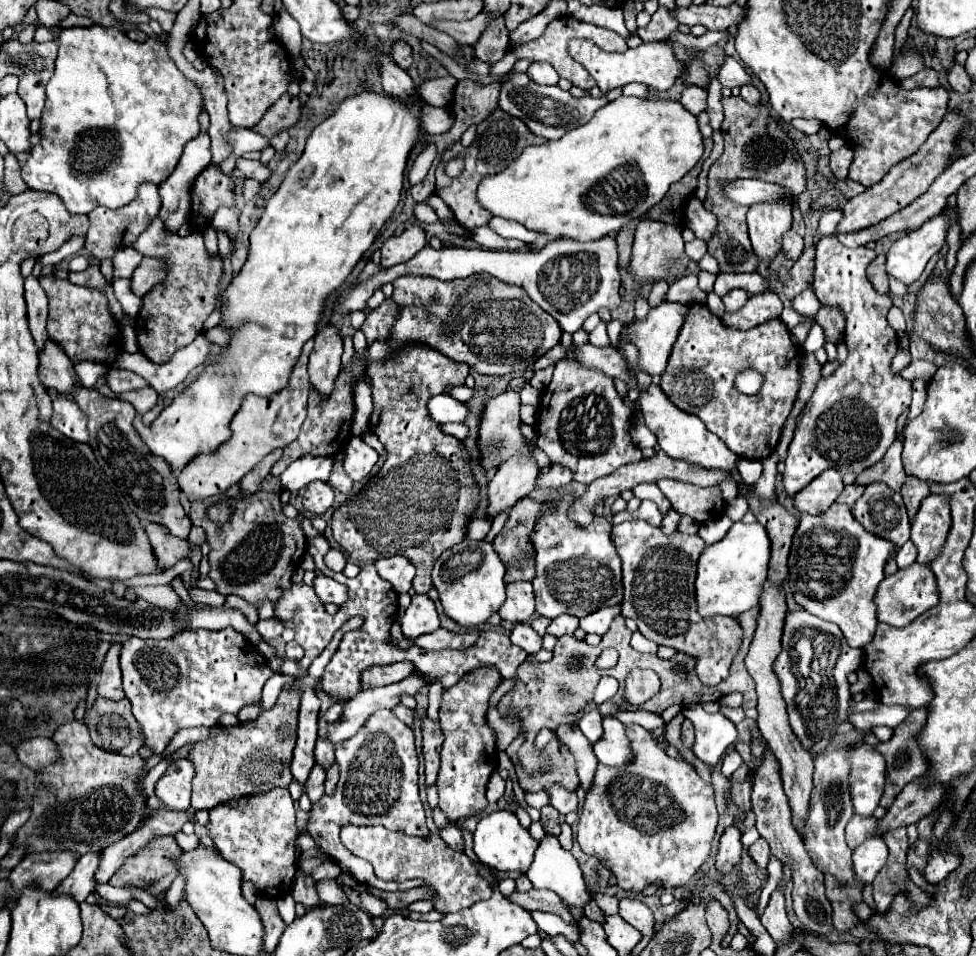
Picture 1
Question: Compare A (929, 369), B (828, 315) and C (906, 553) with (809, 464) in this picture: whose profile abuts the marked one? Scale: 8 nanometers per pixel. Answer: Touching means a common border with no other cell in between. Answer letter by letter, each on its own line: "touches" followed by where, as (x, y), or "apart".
A: touches (905, 378)
B: touches (843, 317)
C: apart

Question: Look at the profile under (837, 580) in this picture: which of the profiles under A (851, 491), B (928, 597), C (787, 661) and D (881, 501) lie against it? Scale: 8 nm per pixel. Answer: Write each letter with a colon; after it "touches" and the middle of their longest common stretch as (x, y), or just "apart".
A: touches (843, 503)
B: touches (874, 599)
C: touches (834, 624)
D: touches (868, 530)

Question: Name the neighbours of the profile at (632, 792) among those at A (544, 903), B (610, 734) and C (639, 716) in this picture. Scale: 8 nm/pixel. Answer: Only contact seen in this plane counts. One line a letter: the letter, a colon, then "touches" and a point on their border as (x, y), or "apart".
A: apart
B: touches (631, 749)
C: touches (638, 724)

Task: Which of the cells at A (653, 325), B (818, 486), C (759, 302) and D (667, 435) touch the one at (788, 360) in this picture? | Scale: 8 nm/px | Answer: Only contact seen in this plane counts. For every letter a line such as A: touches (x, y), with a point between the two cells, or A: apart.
A: touches (674, 341)
B: apart
C: touches (747, 328)
D: touches (700, 420)

